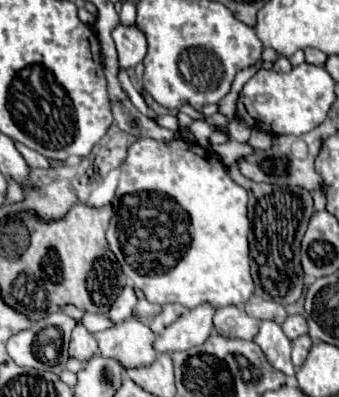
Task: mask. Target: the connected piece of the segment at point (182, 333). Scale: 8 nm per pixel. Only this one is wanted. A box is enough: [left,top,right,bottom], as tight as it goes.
[153,304,215,352]

